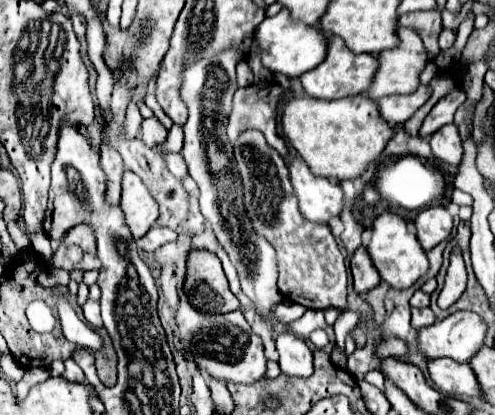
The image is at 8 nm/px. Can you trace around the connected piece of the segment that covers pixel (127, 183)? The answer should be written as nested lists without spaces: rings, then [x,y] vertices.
[[[133,172],[123,174],[123,192],[121,192],[121,210],[125,214],[125,224],[129,226],[135,240],[139,240],[159,216],[157,202]]]

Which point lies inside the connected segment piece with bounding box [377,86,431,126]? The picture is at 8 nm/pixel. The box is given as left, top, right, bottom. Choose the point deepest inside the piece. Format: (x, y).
(394, 109)

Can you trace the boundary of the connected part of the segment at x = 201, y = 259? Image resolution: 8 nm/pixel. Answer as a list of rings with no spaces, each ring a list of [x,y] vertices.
[[[205,250],[189,252],[183,290],[189,302],[203,314],[227,314],[239,308],[239,300],[229,290],[219,258]]]

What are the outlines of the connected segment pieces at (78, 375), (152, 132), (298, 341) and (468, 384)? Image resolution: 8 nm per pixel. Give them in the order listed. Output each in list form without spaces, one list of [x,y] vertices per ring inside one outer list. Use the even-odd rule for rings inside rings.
[[[71,358],[65,360],[65,372],[63,372],[63,378],[69,380],[69,382],[85,382],[83,370],[81,370]]]
[[[156,117],[144,119],[141,124],[141,139],[148,146],[160,144],[166,141],[168,130]]]
[[[283,332],[277,336],[277,352],[279,366],[287,376],[307,378],[313,374],[313,354],[307,342],[293,332]]]
[[[437,358],[437,360],[427,360],[427,370],[439,392],[479,398],[477,378],[467,362],[459,364],[453,362],[451,358]]]

